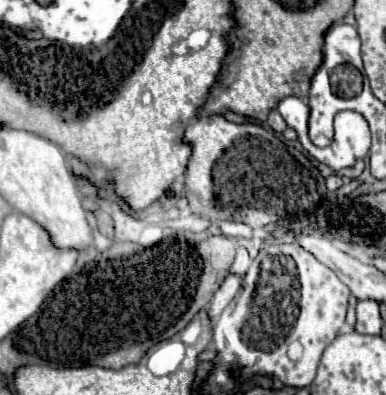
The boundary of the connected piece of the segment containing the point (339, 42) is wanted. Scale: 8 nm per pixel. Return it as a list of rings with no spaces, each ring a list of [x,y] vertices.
[[[333,23],[323,39],[321,65],[337,67],[341,63],[351,63],[355,69],[363,73],[363,61],[361,61],[359,47],[361,47],[361,41],[359,41],[355,27],[347,23],[339,23],[339,25]]]

